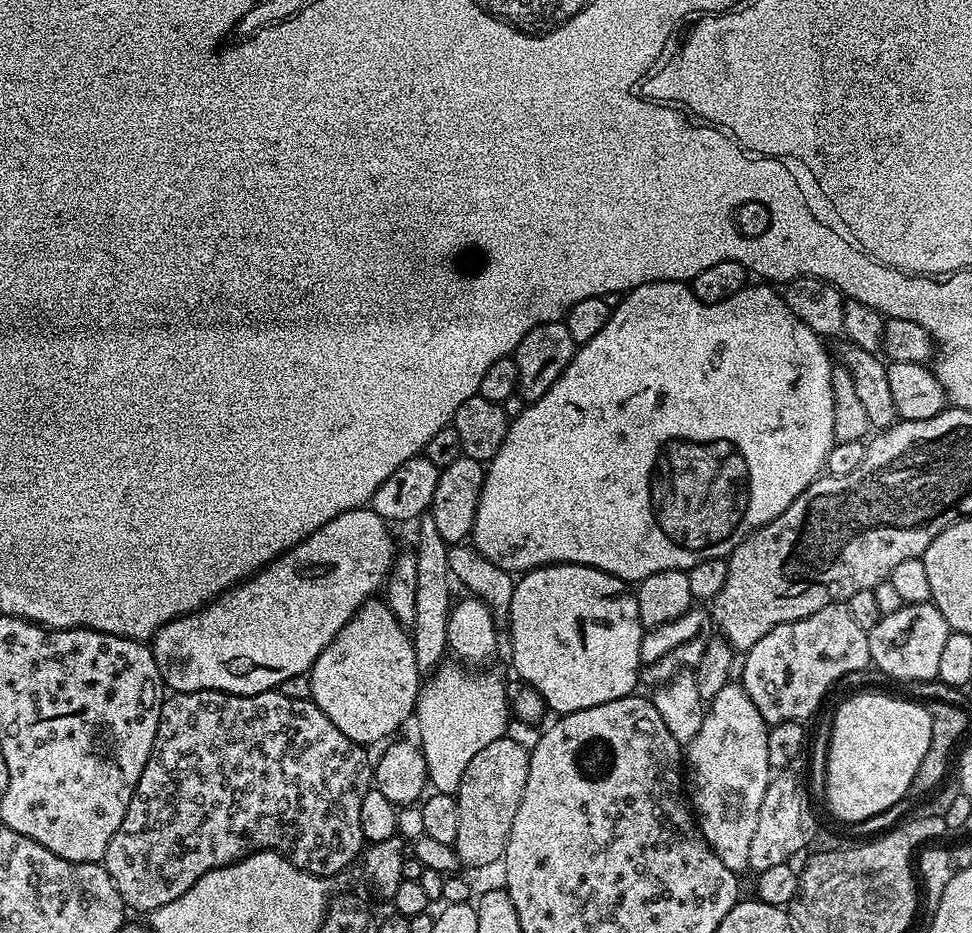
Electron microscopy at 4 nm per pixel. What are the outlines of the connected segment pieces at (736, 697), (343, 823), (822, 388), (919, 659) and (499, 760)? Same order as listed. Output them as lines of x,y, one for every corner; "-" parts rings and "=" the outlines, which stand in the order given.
729,682
726,686
722,686
722,690
718,690
718,694
714,694
714,698
707,705
704,713
702,730
698,730
698,734
694,734
692,741
686,745
686,780
690,785
690,804
694,809
696,823
700,825
700,832
706,838
710,850
714,850
714,854
718,854
719,860
722,861
722,866
726,866
726,870
737,874
743,874
743,872
747,873
749,871
750,841
754,839
754,829
758,827
758,810
762,810
762,798
768,789
770,773
773,771
770,766
770,754
766,754
768,730
769,725
764,723
762,714
758,714
758,708
754,706
754,702
750,702
743,683
=
284,690
270,692
178,692
165,699
160,711
158,730
154,738
154,746
150,750
150,758
142,770
142,778
138,778
138,786
130,798
130,806
126,810
126,818
122,818
122,826
114,830
114,838
106,846
103,858
104,869
110,874
118,894
125,905
136,912
151,914
158,906
166,906
166,902
174,902
174,898
182,898
202,874
210,874
210,870
218,870
227,864
233,864
255,852
276,852
279,856
287,856
294,866
306,870
315,876
332,878
335,872
357,863
366,841
362,834
362,798
374,784
374,764
361,745
356,744
311,699
299,700
296,696
287,696
=
678,280
649,282
649,284
638,286
627,293
621,299
624,301
613,307
606,326
602,326
602,330
598,330
598,334
594,334
594,338
590,338
590,342
577,347
570,366
566,366
566,370
562,370
558,382
554,382
554,386
550,386
550,390
546,390
546,394
542,394
542,398
525,403
523,405
525,408
517,416
513,415
511,417
505,440
498,447
497,453
486,464
484,485
478,498
478,510
474,514
474,526
470,537
472,547
477,548
486,558
490,558
490,562
494,562
494,566
502,566
502,570
513,574
523,574
532,571
534,568
545,568
547,564
581,564
582,566
597,568
611,576
617,576
619,580
625,582
639,582
650,578
650,574
658,574
658,570
674,570
675,568
687,570
698,566
698,562
725,559
731,556
732,551
749,534
756,532
762,526
766,526
774,518
778,518
778,514
782,514
786,510
786,506
790,506
790,502
794,502
794,498
798,498
798,494
802,494
802,490
809,488
821,475
828,458
828,452
836,440
834,434
834,398
832,397
834,361
828,357
828,352
824,349
825,341
817,336
814,330
810,330
810,326
806,326
806,322
802,322
792,313
787,299
781,293
779,296
772,289
775,287
771,283
756,283
760,284
749,283
742,290
738,290
738,294
713,304
702,302
687,283
=
931,602
903,605
894,614
882,616
874,630
868,632
870,662
882,674
900,680
933,681
938,672
939,655
950,632
946,618
=
505,734
490,746
485,746
474,759
466,765
466,774
462,774
462,786
458,786
455,798
458,802
458,838
454,845
461,865
469,864
472,868
484,868
501,859
510,838
510,826
514,826
514,814
518,814
518,802
522,802
522,790
526,790
528,773
527,747
523,748
511,735

